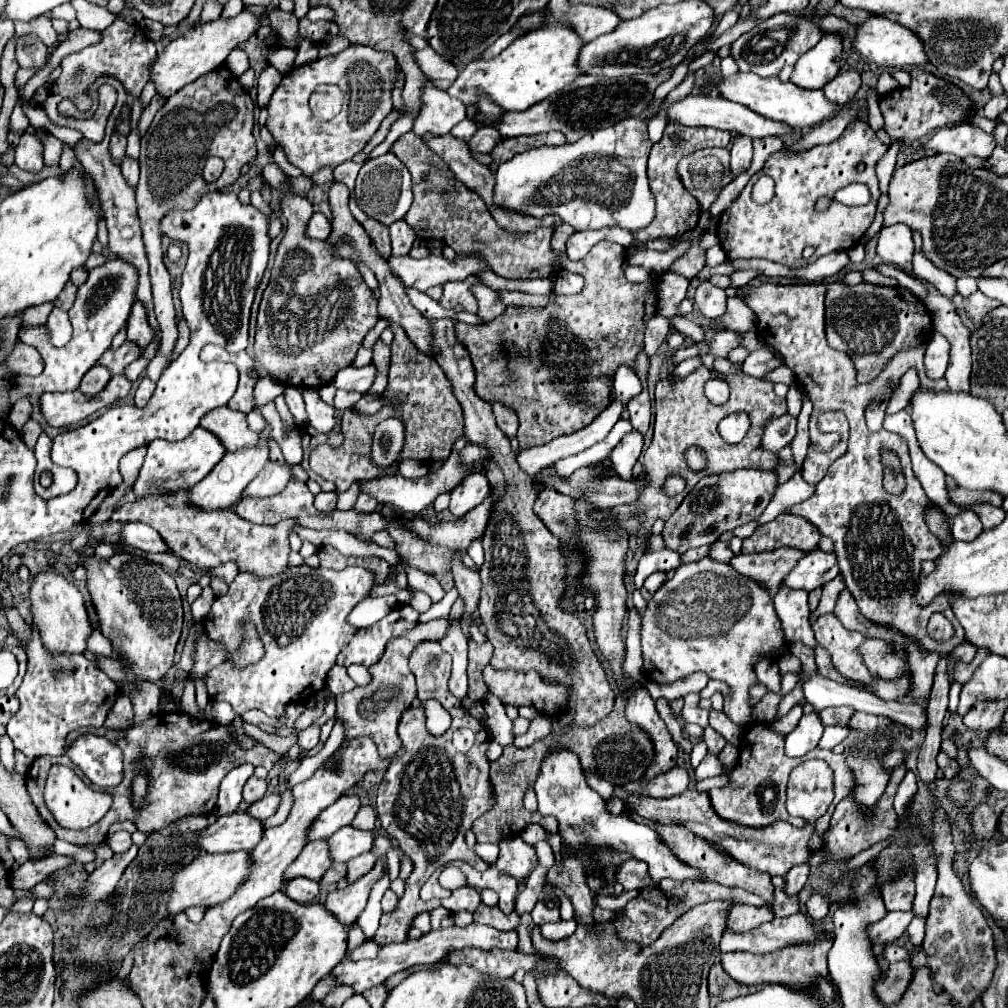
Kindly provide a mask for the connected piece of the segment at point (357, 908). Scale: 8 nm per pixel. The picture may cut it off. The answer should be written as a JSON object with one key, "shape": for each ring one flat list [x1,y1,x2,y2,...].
{"shape":[[380,858,366,876,348,884,344,890,332,890,326,898,326,910,334,912,344,924,354,922,366,908,372,886,382,876,384,876,384,858]]}

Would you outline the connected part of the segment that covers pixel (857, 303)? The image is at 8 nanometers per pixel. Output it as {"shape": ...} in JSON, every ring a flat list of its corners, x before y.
{"shape":[[830,282,826,284,826,336,834,350,842,350,854,360,858,382,870,382,900,350,928,344,932,338,932,320,922,300,908,288,870,282,856,286]]}

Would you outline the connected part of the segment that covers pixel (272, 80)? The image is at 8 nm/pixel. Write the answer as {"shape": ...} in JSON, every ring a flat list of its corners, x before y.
{"shape":[[266,64,266,68,262,70,262,74,258,78,258,98,256,98,258,106,268,104,274,88,280,84,280,80,282,80,282,74,272,64]]}

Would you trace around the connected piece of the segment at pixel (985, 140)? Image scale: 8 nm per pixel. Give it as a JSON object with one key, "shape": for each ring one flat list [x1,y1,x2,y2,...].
{"shape":[[958,124,934,132,932,138,926,142,926,148,932,148,936,152,956,154,958,158,966,156,988,158,996,148,996,140,992,134,986,134,974,124]]}

